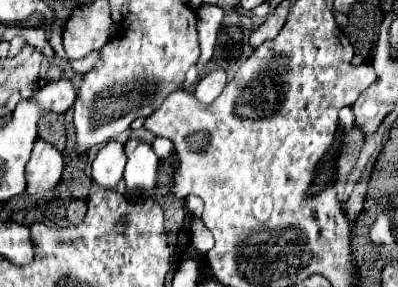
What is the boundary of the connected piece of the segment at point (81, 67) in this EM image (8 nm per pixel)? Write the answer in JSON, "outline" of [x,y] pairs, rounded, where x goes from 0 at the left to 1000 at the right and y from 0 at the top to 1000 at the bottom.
{"outline":[[[246,178],[231,185],[231,192],[221,192],[221,199],[211,199],[211,206],[201,206],[201,213],[166,213],[166,220],[171,220],[191,254],[216,254],[216,247],[226,247],[226,240],[236,233],[241,206],[246,206]]]}

